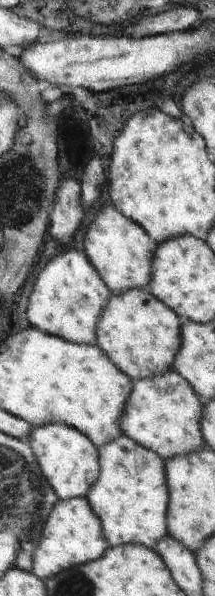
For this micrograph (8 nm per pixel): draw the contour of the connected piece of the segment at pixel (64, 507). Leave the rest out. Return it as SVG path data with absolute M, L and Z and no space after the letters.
M86 497L59 500L44 523L40 542L34 551L31 572L39 579L46 580L61 570L70 571L76 565L102 558L108 547L110 546L103 535L100 519L94 514Z

